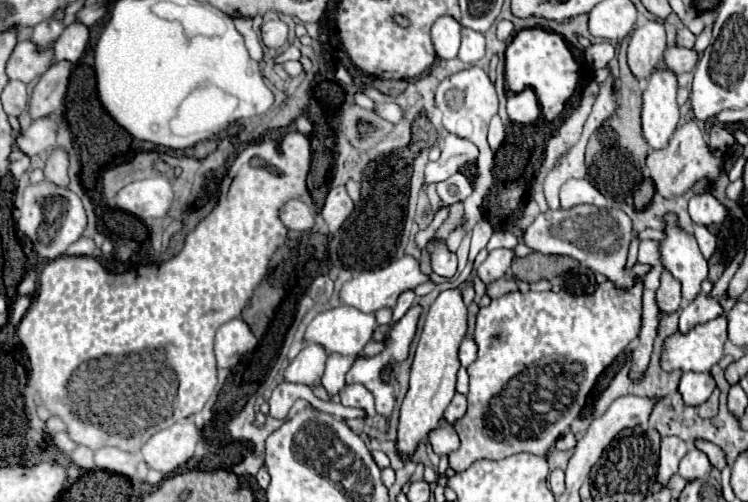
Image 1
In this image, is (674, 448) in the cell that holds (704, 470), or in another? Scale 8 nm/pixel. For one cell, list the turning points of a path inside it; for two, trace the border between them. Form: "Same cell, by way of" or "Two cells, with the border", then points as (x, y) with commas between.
Two cells, with the border (678, 473), (680, 462), (682, 461), (682, 458), (684, 458), (684, 456), (686, 456), (686, 454), (688, 453), (689, 447), (691, 445)

